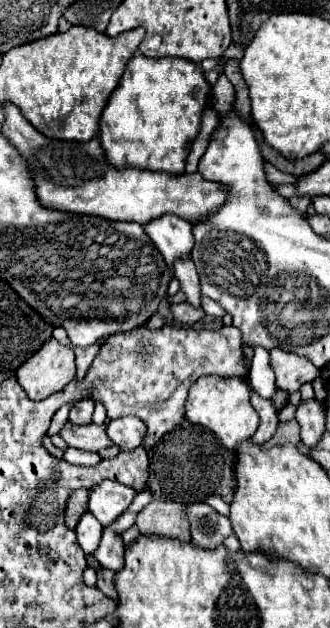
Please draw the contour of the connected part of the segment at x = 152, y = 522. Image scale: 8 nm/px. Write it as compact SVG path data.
M154 500L138 516L136 526L140 534L166 536L180 542L190 542L188 522L184 520L184 506L170 500Z

